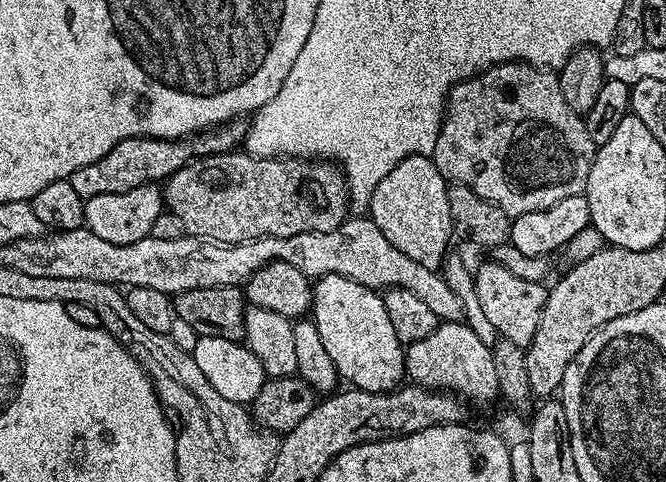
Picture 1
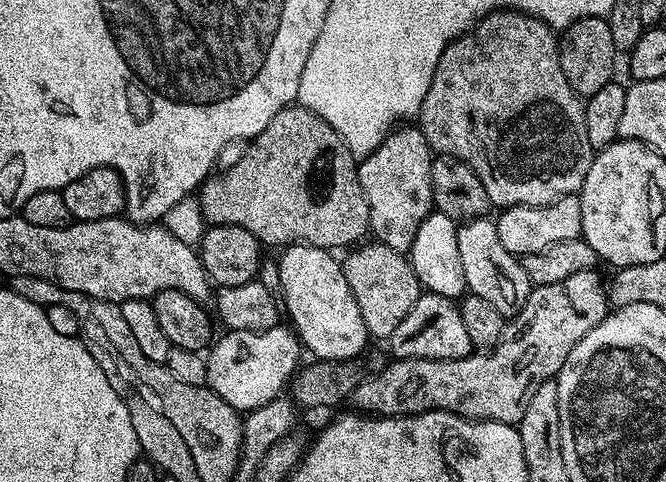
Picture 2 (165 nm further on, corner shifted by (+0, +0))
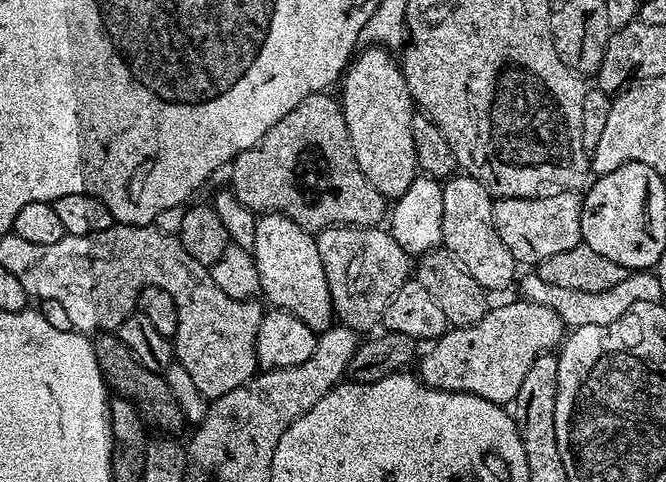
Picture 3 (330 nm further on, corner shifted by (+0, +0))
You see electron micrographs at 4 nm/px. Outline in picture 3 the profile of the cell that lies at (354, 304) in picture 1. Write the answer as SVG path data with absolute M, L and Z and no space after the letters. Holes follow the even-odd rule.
M265 212L257 219L254 246L250 251L258 266L260 292L265 301L268 299L272 303L269 305L273 309L302 318L302 322L317 334L332 327L330 286L326 282L326 270L322 270L322 258L318 255L313 233L282 214Z

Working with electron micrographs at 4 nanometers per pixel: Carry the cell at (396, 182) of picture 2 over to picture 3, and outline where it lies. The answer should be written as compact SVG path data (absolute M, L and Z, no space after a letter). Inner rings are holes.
M368 46L353 55L339 85L338 99L340 107L344 109L346 130L350 134L350 146L354 150L354 158L366 174L370 186L384 196L385 201L395 202L406 190L410 190L410 182L418 175L416 151L414 150L414 130L412 118L414 105L408 83L404 77L401 65L391 51L383 46Z

